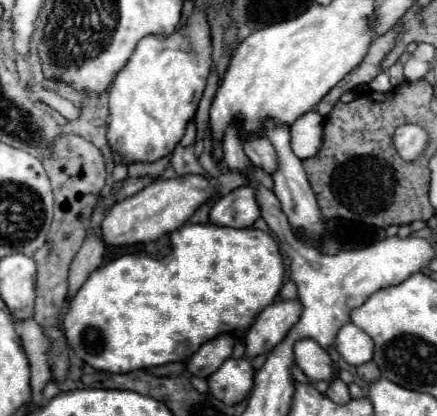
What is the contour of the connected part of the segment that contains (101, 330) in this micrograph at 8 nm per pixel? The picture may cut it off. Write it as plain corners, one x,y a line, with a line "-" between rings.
186,223
170,233
170,253
162,259
146,251
122,255
88,275
78,293
68,301
62,331
68,347
100,371
130,373
174,361
190,359
202,343
222,333
240,333
254,317
274,303
284,283
284,265
276,241
258,229
234,229
212,223

